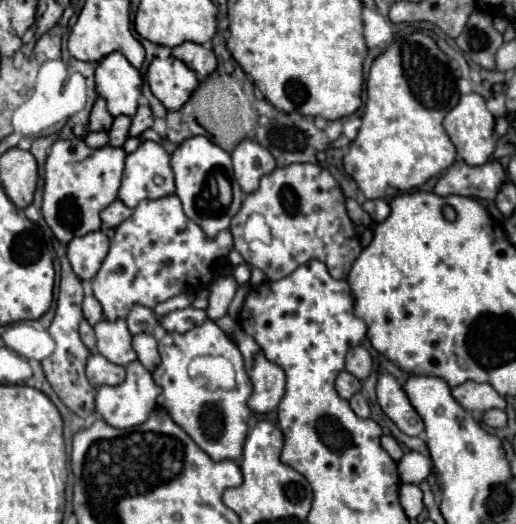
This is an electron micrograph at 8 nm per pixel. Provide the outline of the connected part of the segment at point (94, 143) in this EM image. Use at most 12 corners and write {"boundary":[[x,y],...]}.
{"boundary":[[88,132],[84,142],[90,148],[104,148],[108,132]]}

